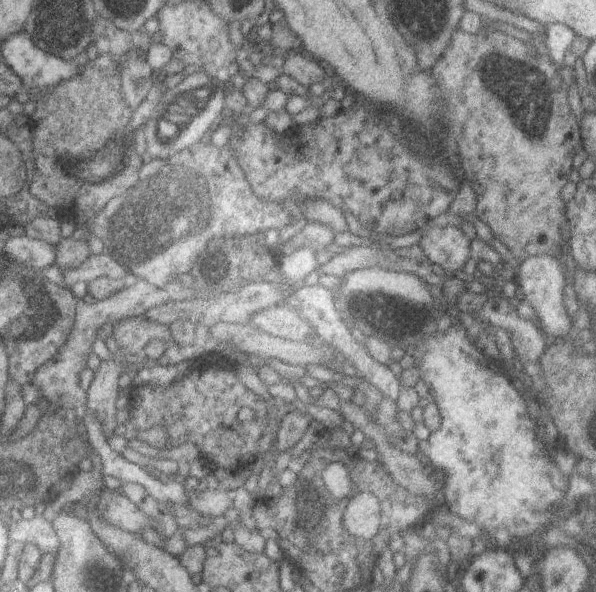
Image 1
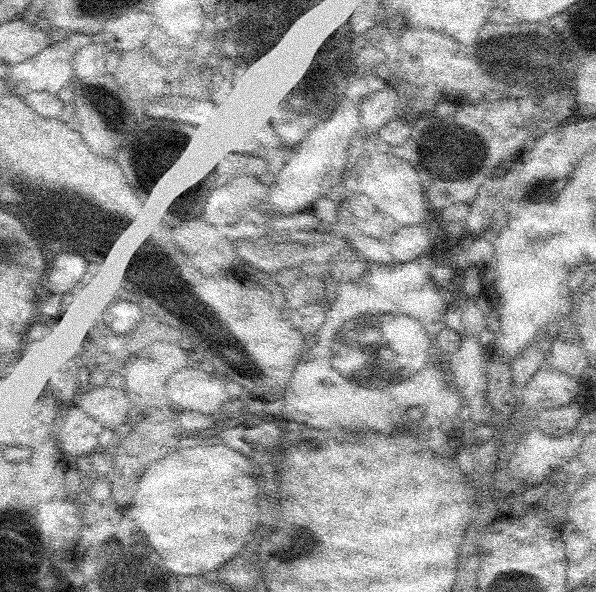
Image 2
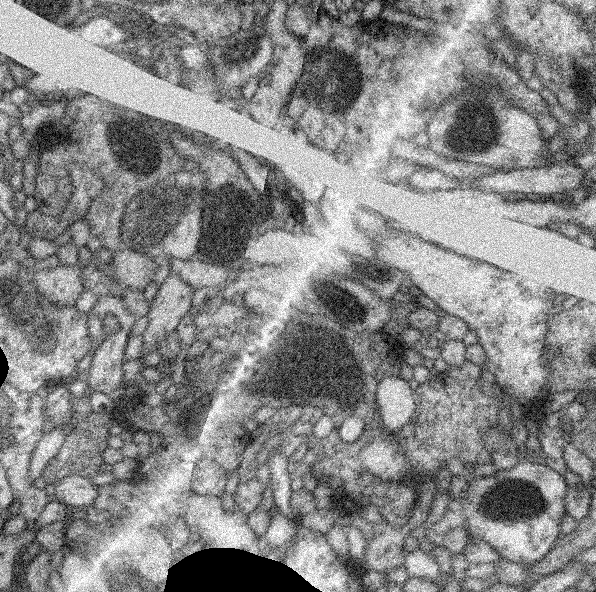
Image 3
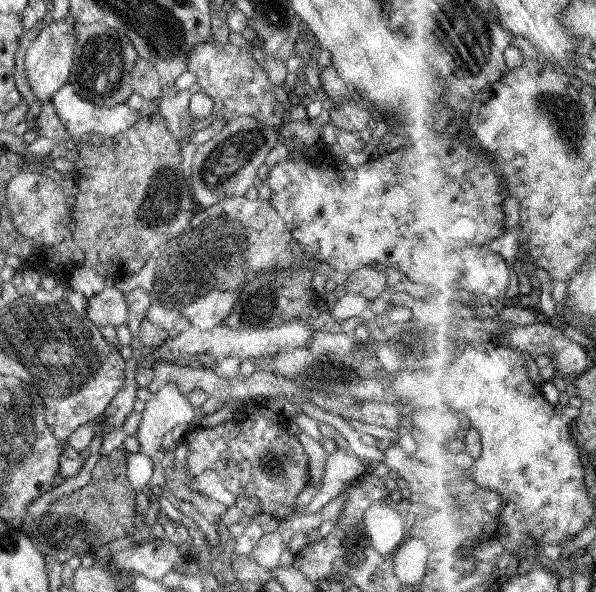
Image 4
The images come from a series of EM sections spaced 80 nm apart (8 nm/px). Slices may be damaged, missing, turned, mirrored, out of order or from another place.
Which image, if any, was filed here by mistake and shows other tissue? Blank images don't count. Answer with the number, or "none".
2

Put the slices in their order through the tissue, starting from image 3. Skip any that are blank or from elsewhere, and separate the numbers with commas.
3, 4, 1

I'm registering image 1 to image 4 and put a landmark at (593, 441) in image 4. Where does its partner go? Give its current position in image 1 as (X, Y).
(551, 413)

